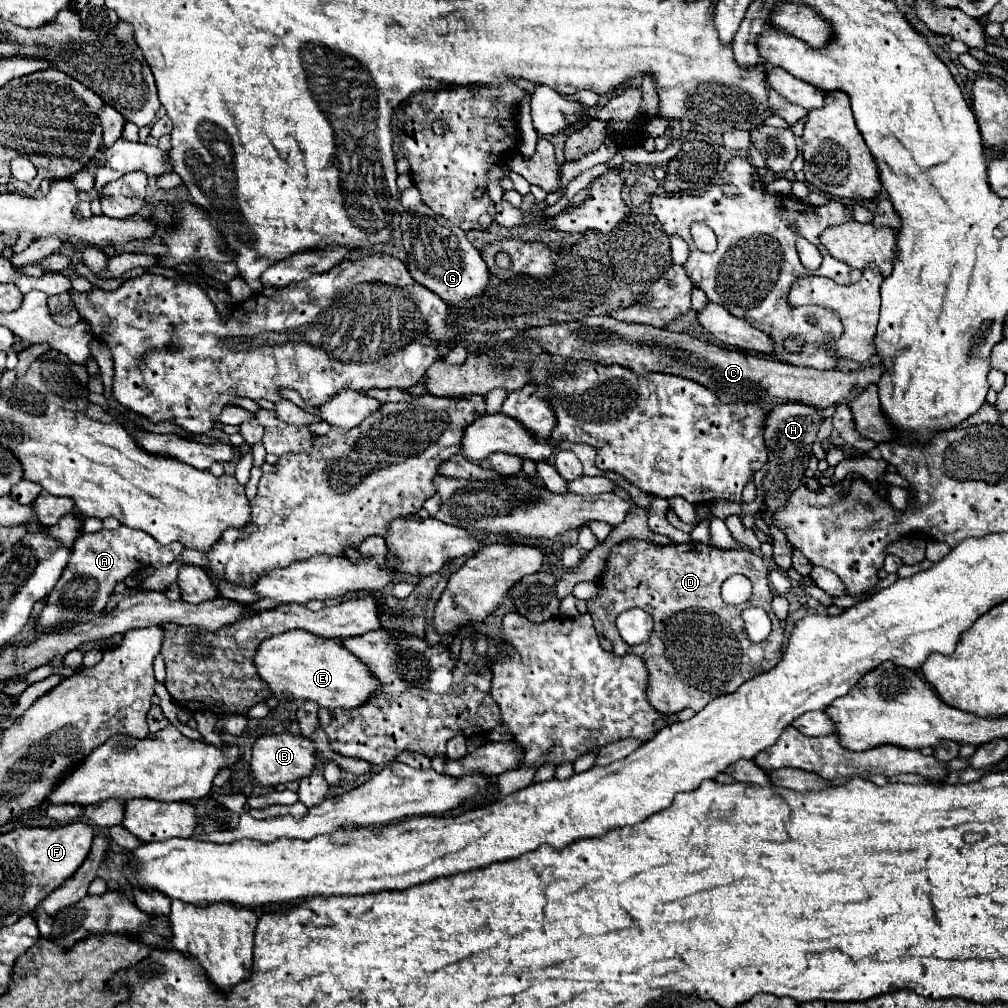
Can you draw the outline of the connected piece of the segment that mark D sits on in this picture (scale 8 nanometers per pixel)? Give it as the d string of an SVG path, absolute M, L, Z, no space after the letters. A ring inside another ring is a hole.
M624 540L616 544L608 558L604 572L598 580L598 596L586 600L588 614L594 620L594 628L598 634L604 634L614 644L616 656L636 654L644 660L648 668L648 702L662 714L674 714L684 708L692 708L700 712L710 700L714 700L720 694L732 694L740 688L740 684L752 680L752 676L758 676L760 672L772 670L780 656L782 656L782 644L784 644L784 630L780 626L780 620L774 616L770 608L770 586L768 586L768 566L766 562L756 556L752 550L720 550L714 546L688 542L688 544L668 544L658 546L644 540ZM732 574L744 574L752 582L752 596L748 602L740 606L730 606L720 596L720 586L726 578ZM620 606L628 608L642 608L648 612L654 620L652 636L636 646L628 646L616 628L616 618L620 614ZM750 606L760 606L768 612L772 620L772 632L768 640L760 644L752 644L742 630L740 612Z

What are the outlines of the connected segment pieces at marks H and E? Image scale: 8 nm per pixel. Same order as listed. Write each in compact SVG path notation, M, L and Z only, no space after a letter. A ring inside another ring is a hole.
M780 404L776 412L768 412L766 428L764 428L764 442L768 450L768 470L762 476L762 490L764 490L764 508L772 514L784 508L788 502L788 492L798 488L804 478L804 470L808 468L808 460L812 456L812 444L816 440L818 428L824 420L824 412L816 408L808 408L808 404Z
M288 630L280 636L264 640L254 656L260 678L272 688L280 702L288 692L296 700L312 700L322 708L358 708L366 704L374 692L382 692L378 680L368 666L356 658L340 640L312 636L304 630Z

